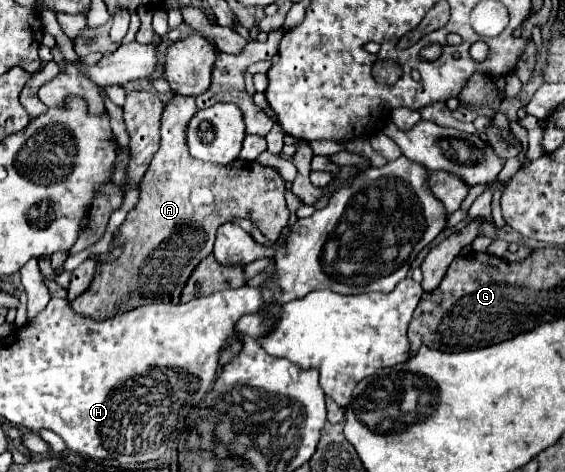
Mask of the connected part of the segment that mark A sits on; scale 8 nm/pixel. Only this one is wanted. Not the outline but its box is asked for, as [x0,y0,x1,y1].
[71,94,289,320]

